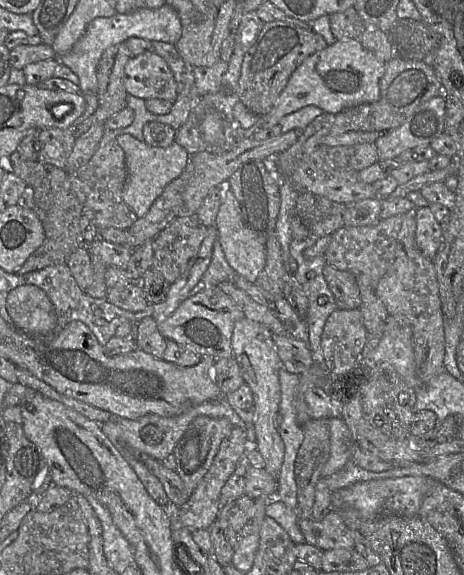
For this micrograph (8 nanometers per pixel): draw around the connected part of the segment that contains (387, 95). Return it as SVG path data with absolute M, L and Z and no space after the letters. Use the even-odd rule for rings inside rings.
M394 55L386 63L379 87L378 101L346 108L335 114L334 123L321 145L353 146L374 143L382 134L403 124L420 104L442 94L441 82L431 64L424 60L404 59L398 55Z

